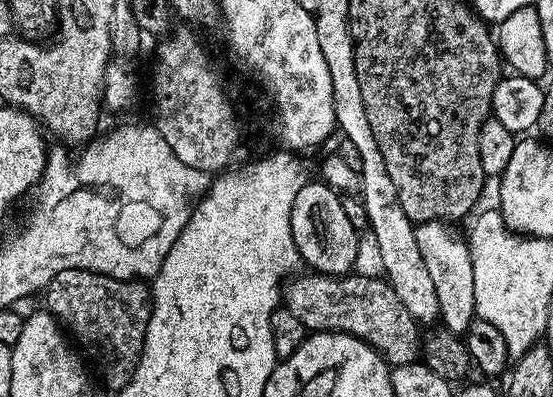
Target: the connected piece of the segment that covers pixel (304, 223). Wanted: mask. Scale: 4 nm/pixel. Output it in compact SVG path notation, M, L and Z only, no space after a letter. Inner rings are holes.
M312 180L297 192L297 200L293 200L291 227L299 257L311 265L308 267L312 271L342 276L354 267L351 265L359 254L360 235L353 224L349 224L349 216L345 216L342 197L338 193L335 195L325 183Z

